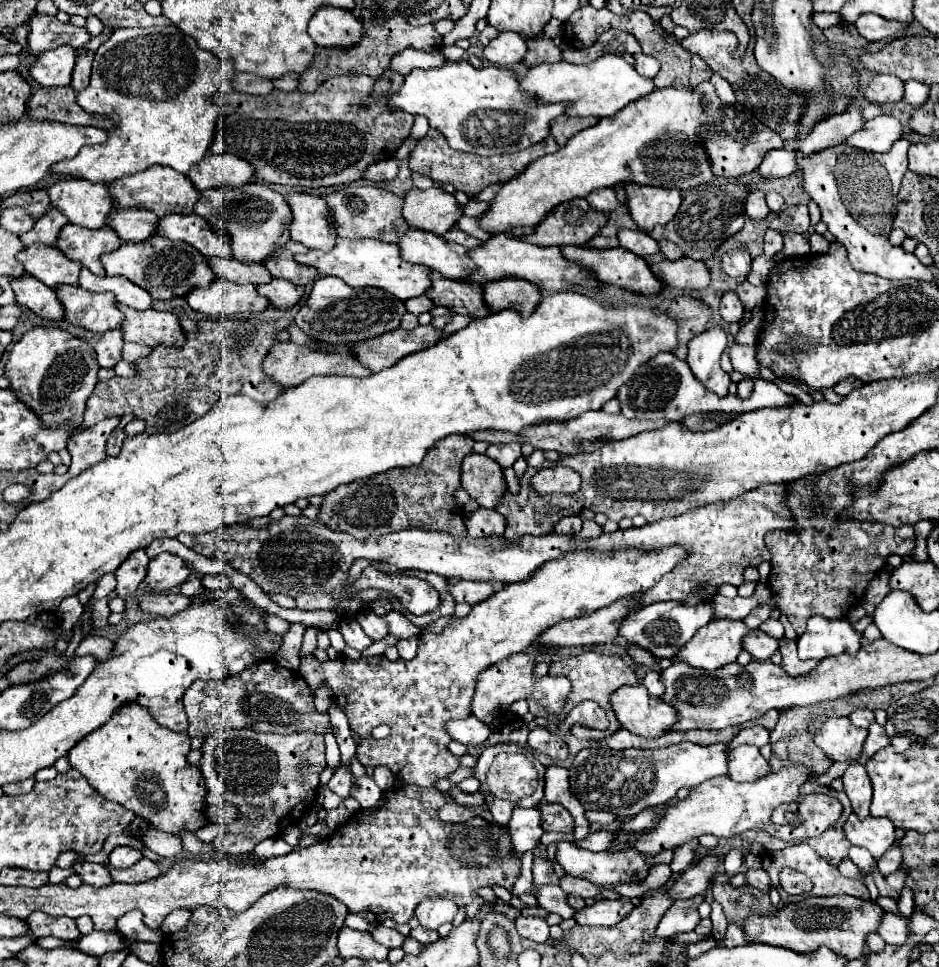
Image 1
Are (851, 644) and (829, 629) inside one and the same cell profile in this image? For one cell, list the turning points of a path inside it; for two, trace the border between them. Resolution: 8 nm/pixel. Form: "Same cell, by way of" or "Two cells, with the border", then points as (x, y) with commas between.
Same cell, by way of (843, 630)

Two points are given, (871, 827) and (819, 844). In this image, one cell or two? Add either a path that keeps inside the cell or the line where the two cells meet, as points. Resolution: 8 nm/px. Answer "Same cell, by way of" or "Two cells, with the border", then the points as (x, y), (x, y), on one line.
Two cells, with the border (851, 845), (851, 842), (848, 840), (848, 838), (846, 838), (844, 824), (847, 822), (848, 816), (850, 816), (851, 813), (853, 813)

